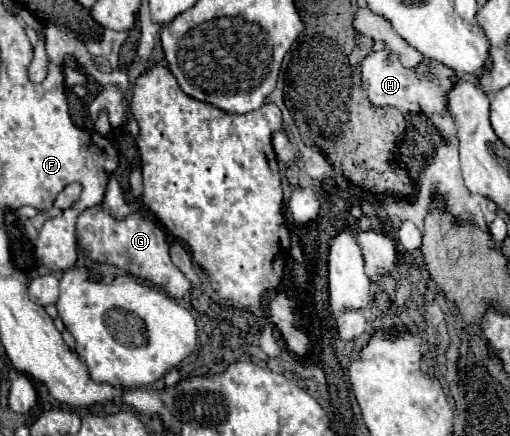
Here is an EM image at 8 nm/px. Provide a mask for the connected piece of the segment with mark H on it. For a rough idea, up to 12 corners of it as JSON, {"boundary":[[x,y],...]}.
{"boundary":[[387,50],[361,62],[375,106],[443,114],[455,72],[429,60],[427,76]]}

